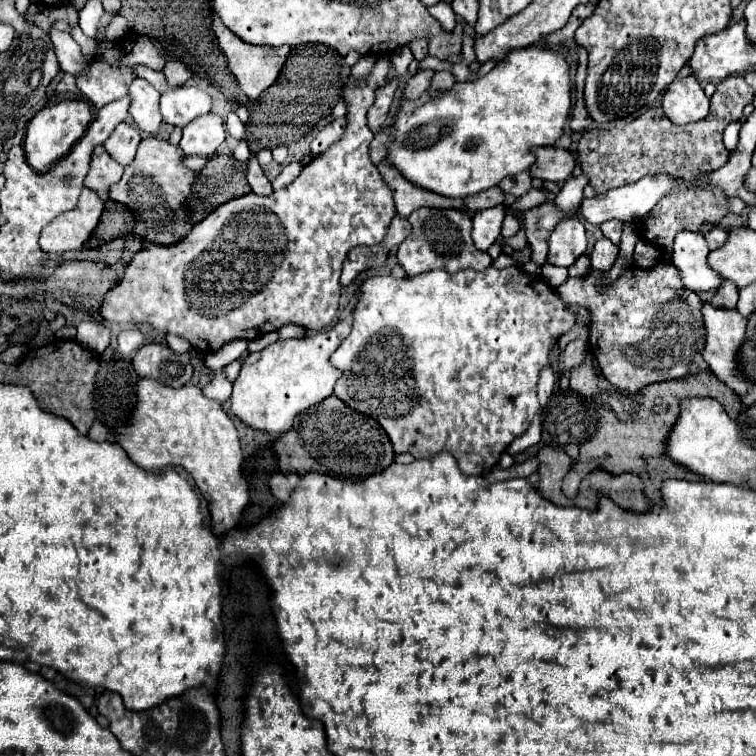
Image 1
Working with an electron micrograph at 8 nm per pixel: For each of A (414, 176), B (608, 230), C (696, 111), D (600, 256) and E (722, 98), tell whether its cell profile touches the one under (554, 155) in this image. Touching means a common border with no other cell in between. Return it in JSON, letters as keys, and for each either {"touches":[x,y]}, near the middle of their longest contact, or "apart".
{"A":{"touches":[534,155]},"B":"apart","C":"apart","D":"apart","E":{"touches":[575,157]}}

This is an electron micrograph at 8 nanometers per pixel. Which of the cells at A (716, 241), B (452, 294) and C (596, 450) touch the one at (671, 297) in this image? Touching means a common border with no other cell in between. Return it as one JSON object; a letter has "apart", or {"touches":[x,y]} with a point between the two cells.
{"A":"apart","B":{"touches":[560,297]},"C":{"touches":[641,388]}}

